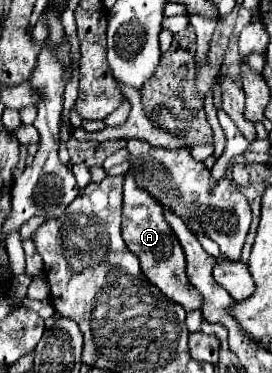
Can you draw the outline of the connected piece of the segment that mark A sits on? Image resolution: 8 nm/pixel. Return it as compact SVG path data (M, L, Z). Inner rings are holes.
M128 173L124 183L124 207L122 207L122 237L126 241L126 247L140 259L142 273L148 277L150 283L154 283L168 299L182 305L186 311L196 311L202 307L202 295L190 285L186 279L186 259L182 245L178 243L176 235L170 231L170 225L164 219L162 207L158 201L146 191L138 189L134 185L134 177Z

